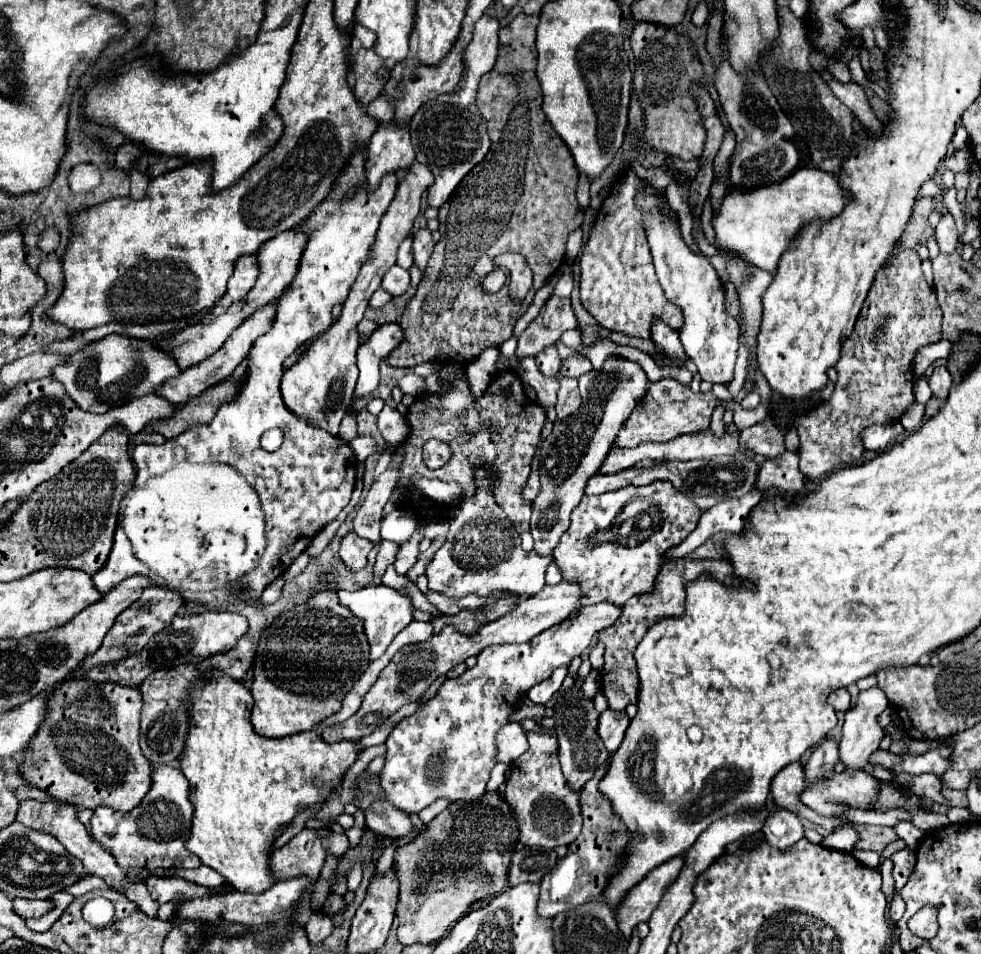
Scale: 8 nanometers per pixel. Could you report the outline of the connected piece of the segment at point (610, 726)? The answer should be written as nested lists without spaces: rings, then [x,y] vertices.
[[[605,710],[599,716],[599,726],[597,726],[597,734],[603,740],[607,752],[615,752],[621,742],[623,742],[623,734],[629,726],[629,716],[625,712],[613,712],[613,710]]]

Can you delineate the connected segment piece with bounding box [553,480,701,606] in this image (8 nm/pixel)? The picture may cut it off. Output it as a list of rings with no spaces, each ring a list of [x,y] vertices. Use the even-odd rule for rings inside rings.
[[[656,480],[649,486],[627,486],[615,492],[607,492],[601,496],[585,496],[577,510],[571,514],[571,526],[561,536],[557,550],[553,552],[555,562],[563,570],[563,578],[579,580],[583,588],[583,604],[597,604],[601,600],[611,600],[617,606],[623,606],[631,596],[645,594],[653,590],[655,576],[659,572],[661,556],[667,548],[683,542],[691,530],[697,526],[701,510],[693,506],[688,497],[683,496],[667,480]],[[633,498],[649,498],[660,510],[662,525],[647,540],[637,544],[635,548],[621,546],[619,542],[607,542],[605,530],[613,526],[619,510],[631,502]]]

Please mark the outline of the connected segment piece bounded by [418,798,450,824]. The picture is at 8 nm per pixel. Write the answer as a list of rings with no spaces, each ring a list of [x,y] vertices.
[[[439,798],[433,804],[418,813],[419,818],[425,823],[429,823],[435,816],[441,813],[449,806],[449,801],[445,798]]]

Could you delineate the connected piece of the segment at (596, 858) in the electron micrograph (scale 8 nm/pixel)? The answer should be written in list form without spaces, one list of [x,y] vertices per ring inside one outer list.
[[[601,766],[597,770],[597,774],[585,784],[585,788],[581,790],[581,816],[583,816],[583,830],[581,830],[581,836],[575,840],[577,844],[581,844],[581,878],[577,878],[575,882],[575,888],[571,892],[571,898],[565,898],[565,900],[559,900],[559,902],[551,902],[549,900],[549,876],[543,878],[541,882],[541,896],[539,896],[539,904],[537,904],[537,912],[543,916],[543,918],[553,918],[557,916],[559,912],[565,912],[565,910],[571,910],[583,902],[591,902],[591,900],[599,900],[601,898],[601,892],[605,888],[605,882],[609,878],[609,874],[615,870],[615,866],[619,864],[619,858],[621,858],[621,852],[625,850],[625,844],[629,840],[629,836],[625,834],[625,826],[621,826],[621,822],[617,820],[617,816],[613,814],[611,810],[611,802],[597,790],[597,784],[599,780],[603,778],[605,774],[605,768],[607,766]]]

